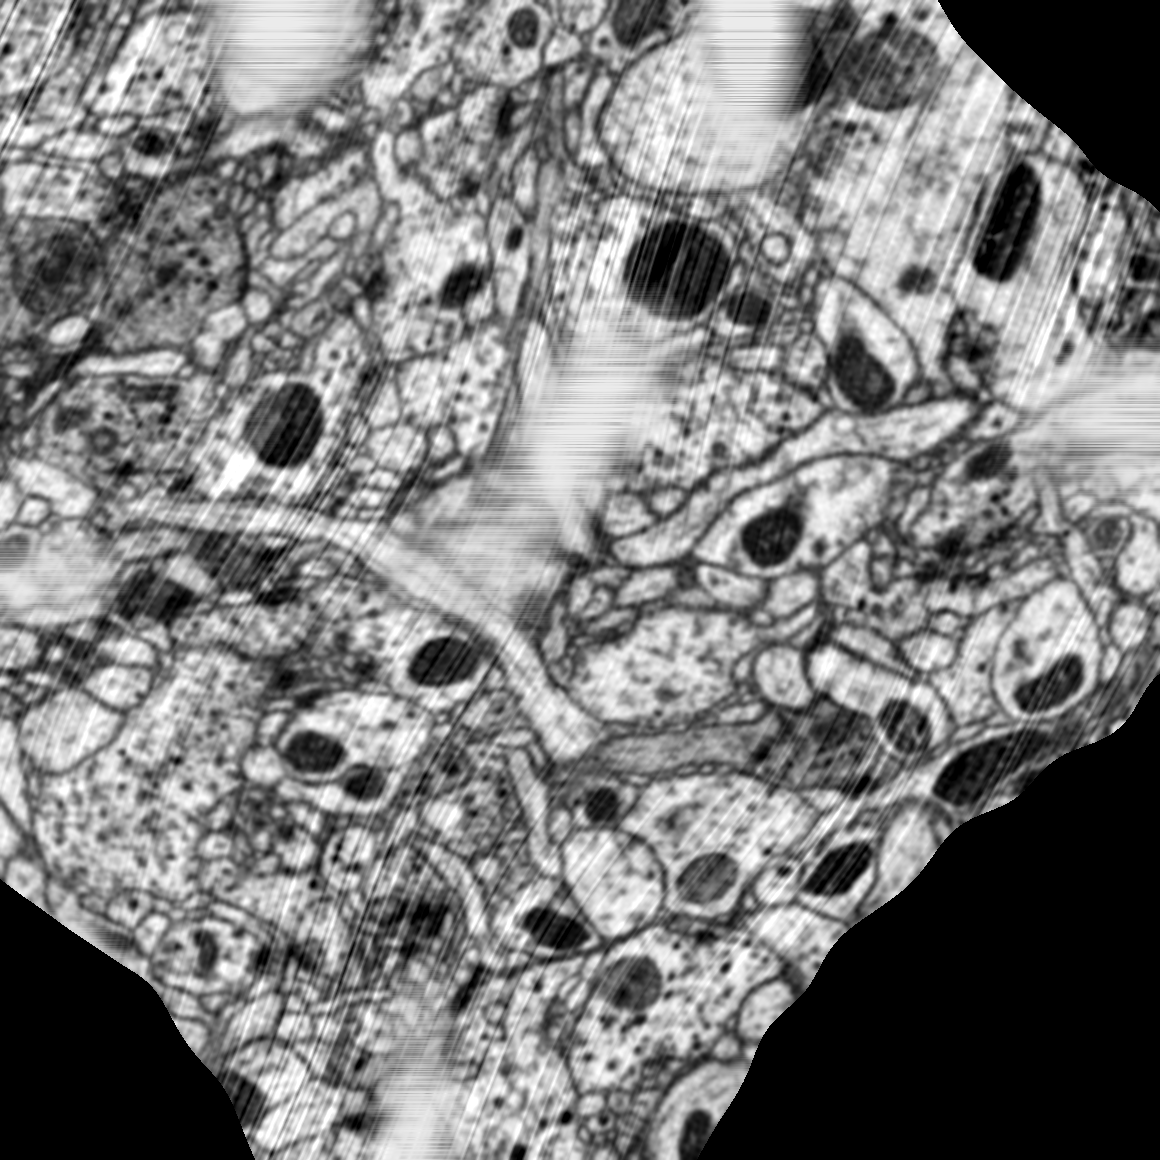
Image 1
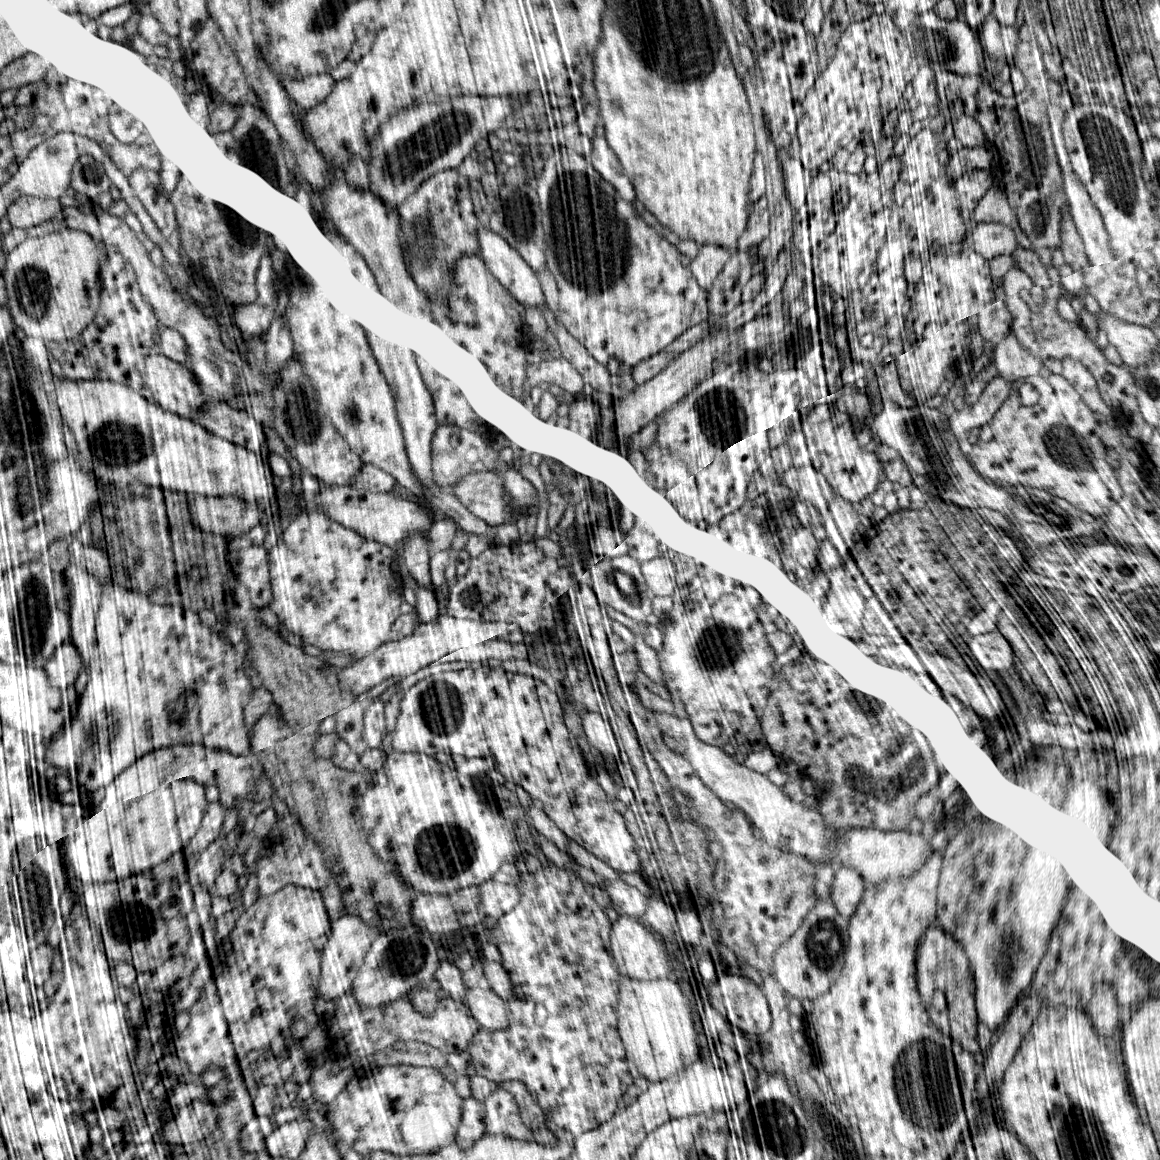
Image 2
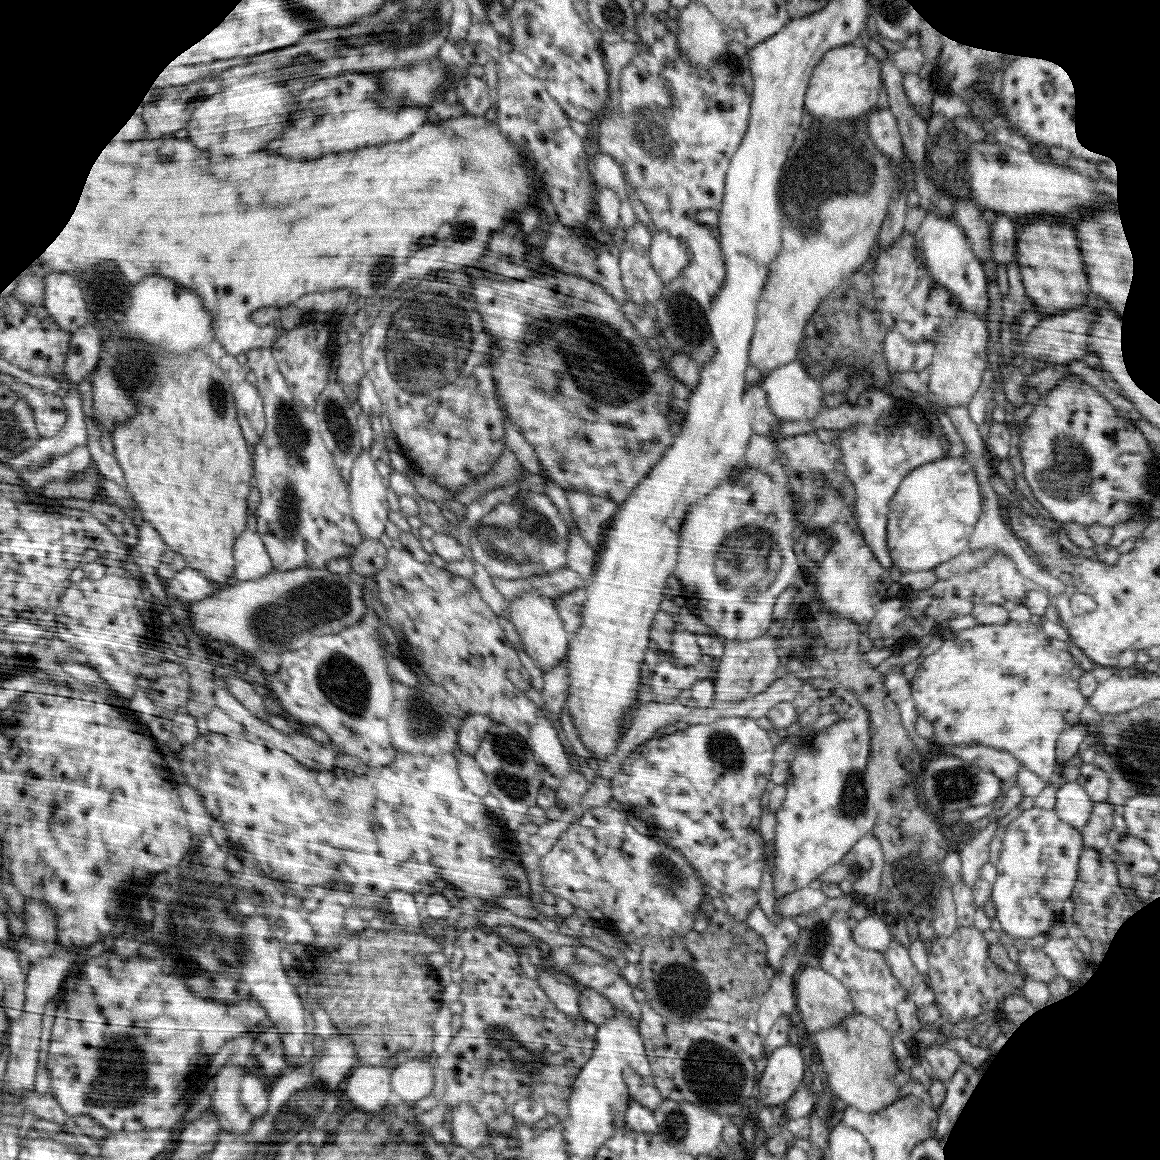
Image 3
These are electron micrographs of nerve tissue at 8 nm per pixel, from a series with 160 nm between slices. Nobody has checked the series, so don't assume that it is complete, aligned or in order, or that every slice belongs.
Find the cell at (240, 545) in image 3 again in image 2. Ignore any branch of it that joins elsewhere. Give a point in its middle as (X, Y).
(709, 263)

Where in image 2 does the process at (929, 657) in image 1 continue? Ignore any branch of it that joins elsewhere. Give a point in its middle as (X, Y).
(172, 387)

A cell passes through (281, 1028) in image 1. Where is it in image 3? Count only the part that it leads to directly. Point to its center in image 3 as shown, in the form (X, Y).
(1074, 805)

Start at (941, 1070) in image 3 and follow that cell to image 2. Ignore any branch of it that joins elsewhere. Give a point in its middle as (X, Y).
(602, 1155)

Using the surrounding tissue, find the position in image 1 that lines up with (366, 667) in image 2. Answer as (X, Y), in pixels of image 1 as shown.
(547, 703)

